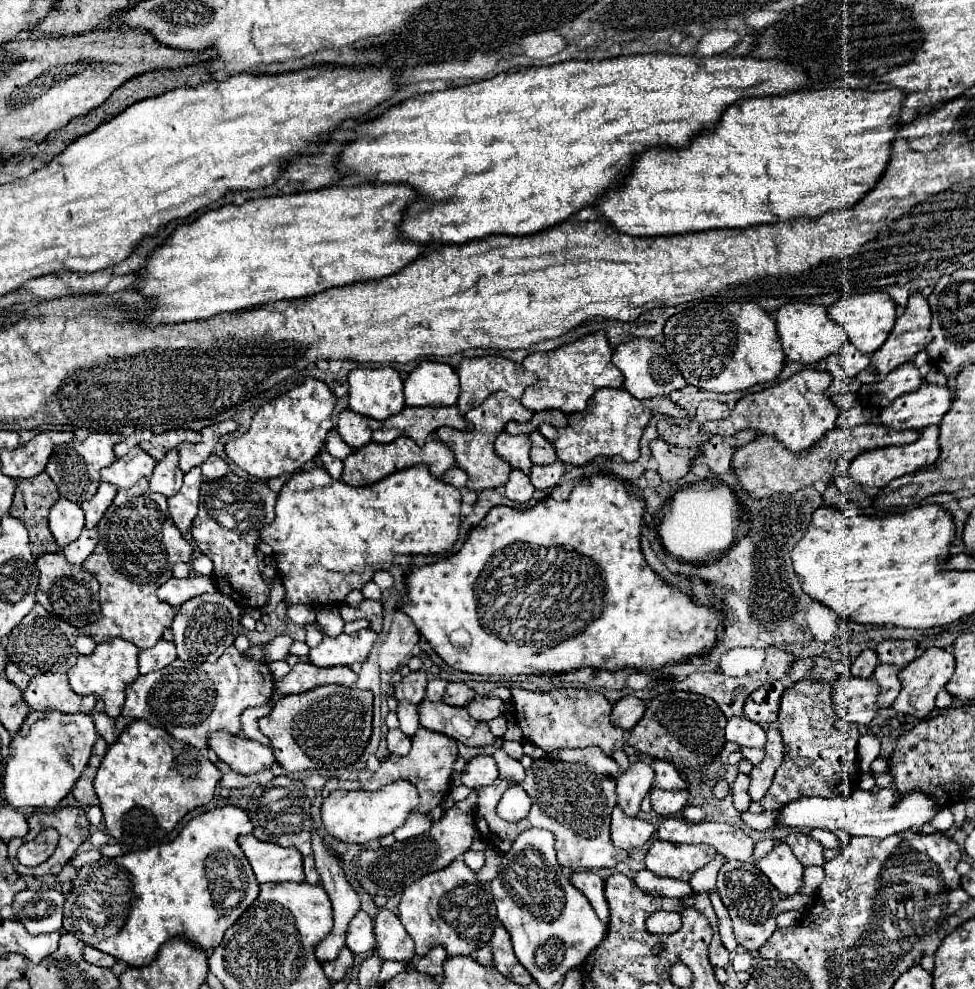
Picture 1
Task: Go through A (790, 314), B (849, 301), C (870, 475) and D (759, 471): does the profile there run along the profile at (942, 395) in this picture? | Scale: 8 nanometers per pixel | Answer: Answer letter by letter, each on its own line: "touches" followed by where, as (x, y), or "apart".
A: apart
B: apart
C: touches (929, 425)
D: touches (899, 430)

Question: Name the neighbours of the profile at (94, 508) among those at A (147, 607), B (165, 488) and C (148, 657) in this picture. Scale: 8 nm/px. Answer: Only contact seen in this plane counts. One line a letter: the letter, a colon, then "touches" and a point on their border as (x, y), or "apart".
A: touches (107, 508)
B: apart
C: apart

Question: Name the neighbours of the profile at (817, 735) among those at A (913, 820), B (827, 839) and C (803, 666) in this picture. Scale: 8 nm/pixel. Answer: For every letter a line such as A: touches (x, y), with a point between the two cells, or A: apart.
A: touches (820, 796)
B: apart
C: touches (797, 680)

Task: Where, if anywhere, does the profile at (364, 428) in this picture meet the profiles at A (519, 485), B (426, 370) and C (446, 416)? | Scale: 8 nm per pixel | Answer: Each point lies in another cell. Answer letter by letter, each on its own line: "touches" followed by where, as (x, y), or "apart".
A: apart
B: apart
C: touches (376, 430)

